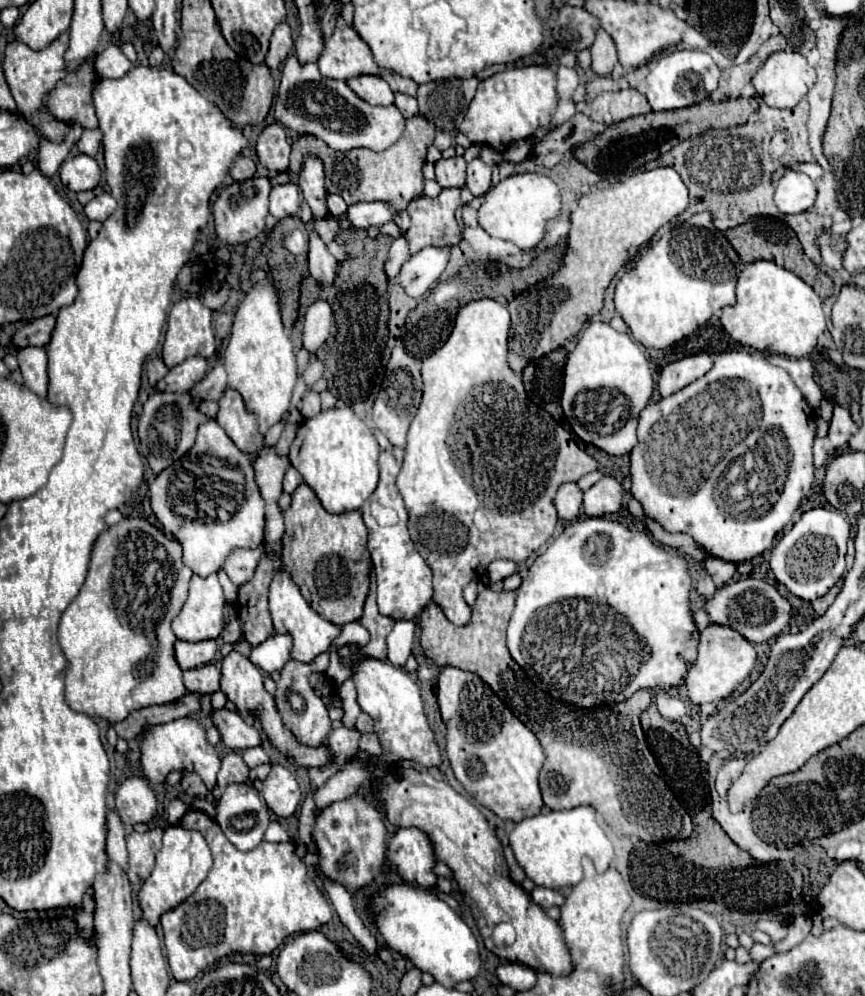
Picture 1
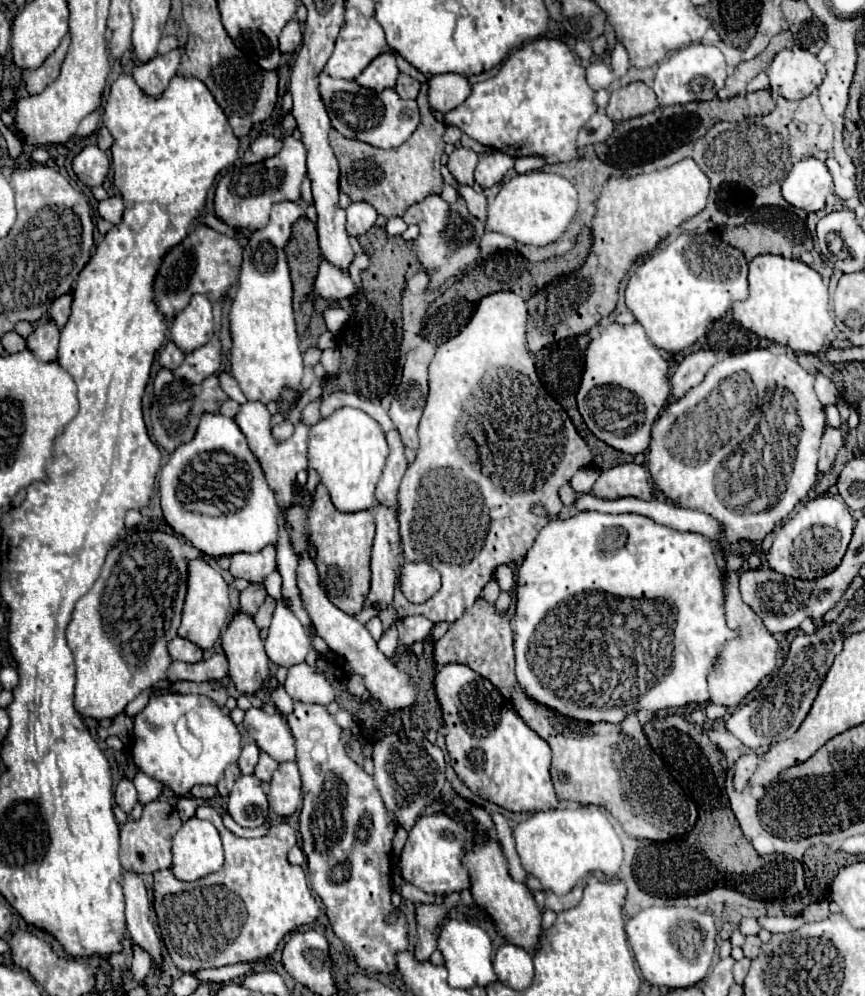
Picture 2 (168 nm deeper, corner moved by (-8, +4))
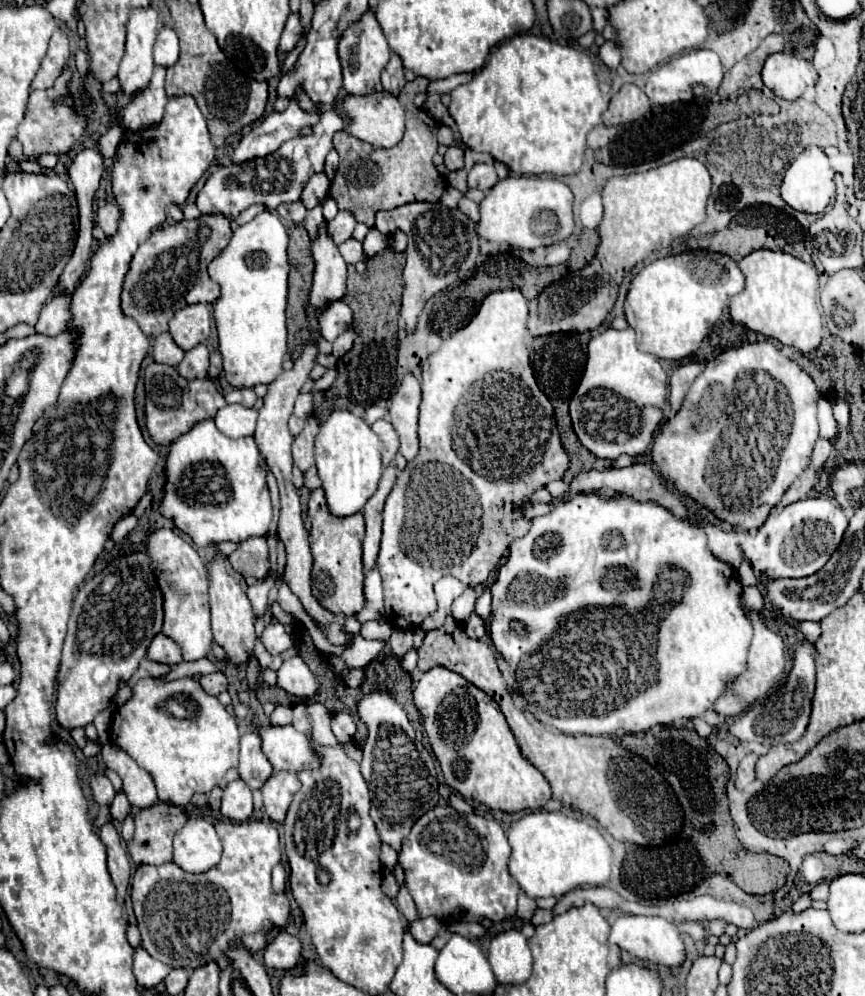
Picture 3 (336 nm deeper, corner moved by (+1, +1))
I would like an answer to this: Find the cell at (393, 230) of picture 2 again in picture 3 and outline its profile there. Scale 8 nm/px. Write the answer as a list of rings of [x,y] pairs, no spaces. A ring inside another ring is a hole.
[[[373,227],[373,229],[367,233],[365,241],[363,241],[363,253],[365,253],[365,257],[367,257],[367,259],[369,259],[369,257],[375,257],[375,255],[381,253],[385,247],[387,247],[387,237],[381,235],[381,233]]]

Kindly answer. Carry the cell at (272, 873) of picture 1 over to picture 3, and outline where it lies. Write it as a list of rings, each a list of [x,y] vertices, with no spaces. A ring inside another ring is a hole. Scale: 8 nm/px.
[[[221,821],[215,825],[219,839],[223,843],[221,861],[205,873],[185,873],[177,863],[169,861],[159,867],[139,865],[131,879],[131,901],[137,917],[137,925],[143,937],[143,949],[157,961],[171,967],[197,969],[207,961],[215,961],[221,969],[229,959],[223,951],[233,943],[241,941],[251,953],[259,951],[267,943],[267,933],[273,927],[289,923],[289,899],[285,893],[275,895],[271,889],[271,871],[281,861],[279,833],[273,823],[251,821],[251,823],[231,823]]]

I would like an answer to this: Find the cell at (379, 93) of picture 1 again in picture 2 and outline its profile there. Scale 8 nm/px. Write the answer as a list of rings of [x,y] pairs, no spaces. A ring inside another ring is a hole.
[[[380,54],[374,58],[368,68],[356,78],[356,82],[364,88],[382,92],[386,88],[394,88],[398,80],[399,70],[396,68],[396,58],[392,54]]]

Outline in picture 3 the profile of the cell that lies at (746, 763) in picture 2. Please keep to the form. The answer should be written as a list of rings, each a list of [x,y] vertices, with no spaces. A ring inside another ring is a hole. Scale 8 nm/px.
[[[749,753],[749,755],[739,763],[739,769],[737,769],[737,787],[739,787],[739,789],[745,789],[745,785],[755,779],[755,763],[757,763],[757,759],[759,759],[759,755]]]

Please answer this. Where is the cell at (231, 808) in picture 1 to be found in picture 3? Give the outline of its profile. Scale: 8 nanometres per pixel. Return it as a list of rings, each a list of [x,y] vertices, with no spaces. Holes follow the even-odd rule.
[[[237,779],[225,787],[221,813],[233,821],[245,821],[253,811],[251,789],[243,779]]]

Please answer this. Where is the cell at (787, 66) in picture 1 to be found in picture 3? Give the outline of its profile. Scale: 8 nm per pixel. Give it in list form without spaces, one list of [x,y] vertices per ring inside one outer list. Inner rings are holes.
[[[775,53],[763,65],[763,83],[781,99],[799,99],[809,85],[817,83],[817,71],[793,53]]]

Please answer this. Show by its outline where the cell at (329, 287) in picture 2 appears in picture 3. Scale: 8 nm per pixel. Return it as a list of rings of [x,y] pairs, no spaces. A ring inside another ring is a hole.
[[[345,301],[331,303],[319,313],[321,337],[333,343],[343,331],[351,327],[351,321],[353,321],[353,315],[351,315],[351,309],[345,305]]]

